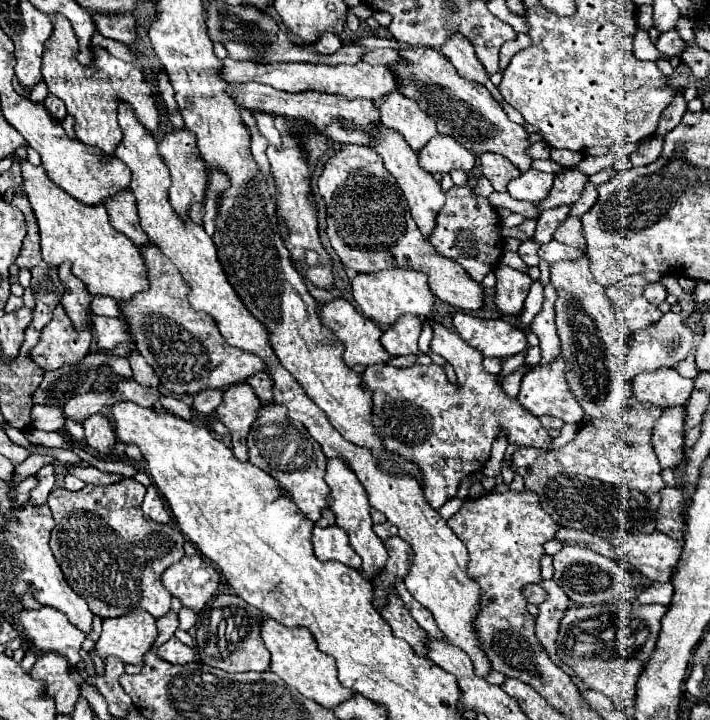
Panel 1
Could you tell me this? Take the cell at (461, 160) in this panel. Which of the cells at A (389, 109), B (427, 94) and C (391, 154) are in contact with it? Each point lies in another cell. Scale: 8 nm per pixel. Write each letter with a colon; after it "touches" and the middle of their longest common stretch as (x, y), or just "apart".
A: touches (428, 141)
B: touches (458, 142)
C: touches (422, 167)

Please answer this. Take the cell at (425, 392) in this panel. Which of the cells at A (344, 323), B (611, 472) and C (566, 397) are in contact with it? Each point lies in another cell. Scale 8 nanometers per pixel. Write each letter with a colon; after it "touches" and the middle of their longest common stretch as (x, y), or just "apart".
A: touches (377, 363)
B: touches (535, 448)
C: touches (526, 408)

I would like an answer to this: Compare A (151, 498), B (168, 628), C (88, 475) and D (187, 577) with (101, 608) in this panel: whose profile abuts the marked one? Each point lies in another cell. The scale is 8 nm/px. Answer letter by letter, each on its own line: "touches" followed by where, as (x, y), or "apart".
A: touches (147, 515)
B: touches (164, 614)
C: touches (104, 484)
D: touches (164, 571)

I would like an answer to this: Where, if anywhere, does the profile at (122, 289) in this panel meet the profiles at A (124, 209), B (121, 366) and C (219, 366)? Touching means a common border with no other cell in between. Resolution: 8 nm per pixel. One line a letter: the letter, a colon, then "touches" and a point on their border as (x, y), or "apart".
A: touches (118, 230)
B: apart
C: touches (146, 275)

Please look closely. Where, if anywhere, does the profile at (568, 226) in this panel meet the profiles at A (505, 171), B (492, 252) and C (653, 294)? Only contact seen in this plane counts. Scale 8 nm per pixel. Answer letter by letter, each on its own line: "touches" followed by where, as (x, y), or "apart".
A: apart
B: apart
C: apart

